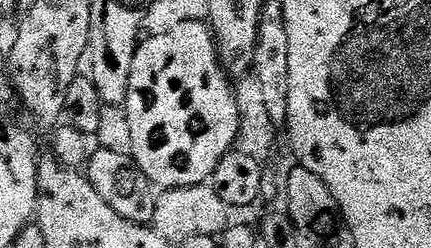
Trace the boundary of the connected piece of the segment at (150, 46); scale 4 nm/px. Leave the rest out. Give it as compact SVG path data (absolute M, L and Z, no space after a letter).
M190 20L180 23L171 31L165 31L163 35L144 37L135 50L133 68L129 72L129 92L127 93L127 101L125 103L127 130L131 133L129 153L135 159L136 164L139 165L145 176L148 177L149 181L163 190L204 185L210 179L212 172L217 168L217 164L221 164L221 156L225 156L232 150L239 137L240 114L236 98L236 87L233 85L232 79L229 77L228 71L220 59L219 47L215 44L215 35L211 33L210 25L206 21L199 21L203 20Z

